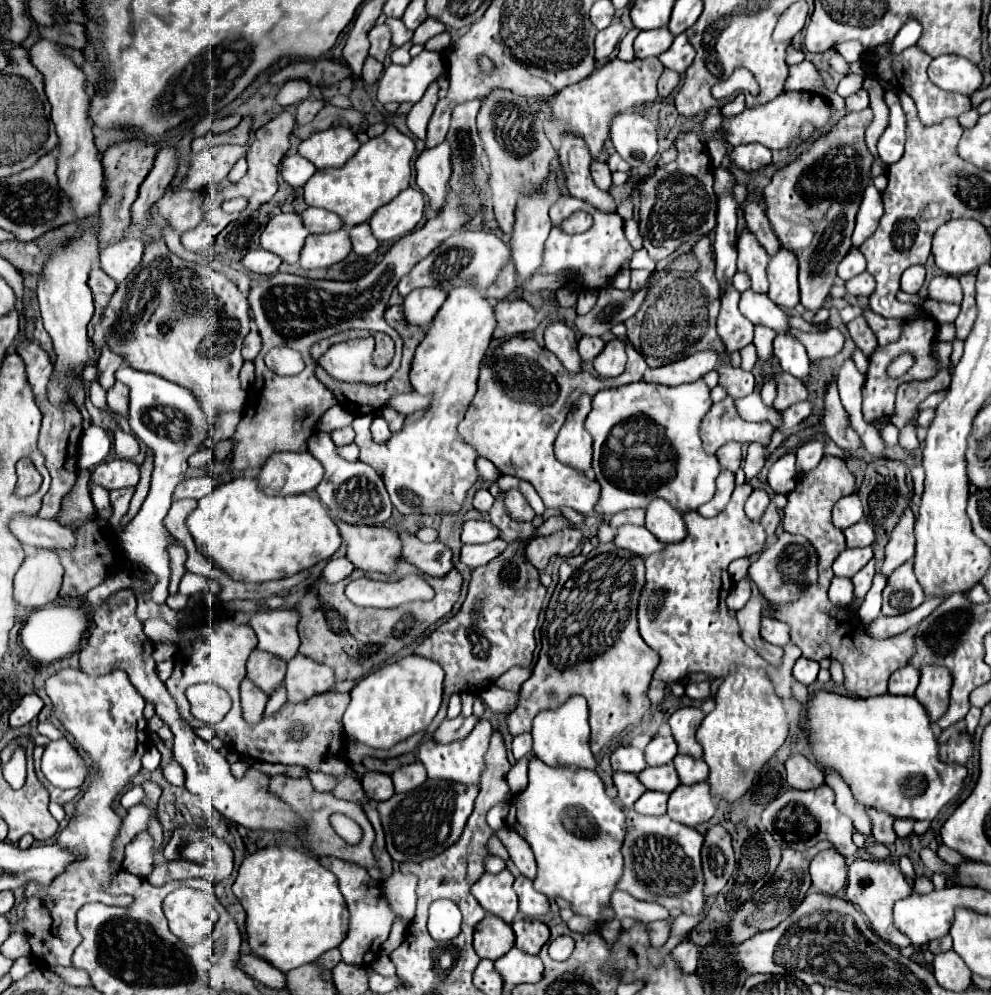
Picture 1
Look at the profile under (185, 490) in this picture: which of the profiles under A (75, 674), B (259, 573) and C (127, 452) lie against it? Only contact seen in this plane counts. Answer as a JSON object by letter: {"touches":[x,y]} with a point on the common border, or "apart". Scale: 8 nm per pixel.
{"A":"apart","B":{"touches":[208,493]},"C":"apart"}

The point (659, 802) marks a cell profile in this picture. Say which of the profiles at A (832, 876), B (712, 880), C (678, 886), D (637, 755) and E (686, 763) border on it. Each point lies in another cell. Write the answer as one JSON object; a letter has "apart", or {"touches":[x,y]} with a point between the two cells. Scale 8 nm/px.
{"A":"apart","B":"apart","C":{"touches":[647,814]},"D":"apart","E":"apart"}

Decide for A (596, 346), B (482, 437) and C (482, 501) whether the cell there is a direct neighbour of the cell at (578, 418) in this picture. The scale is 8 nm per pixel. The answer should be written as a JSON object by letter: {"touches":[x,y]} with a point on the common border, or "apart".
{"A":"apart","B":{"touches":[557,436]},"C":"apart"}

